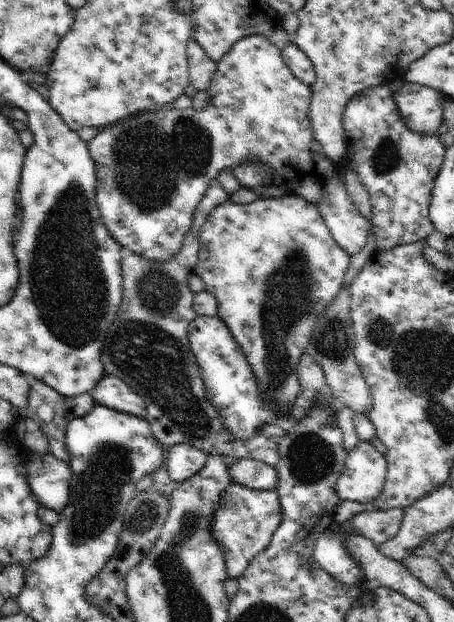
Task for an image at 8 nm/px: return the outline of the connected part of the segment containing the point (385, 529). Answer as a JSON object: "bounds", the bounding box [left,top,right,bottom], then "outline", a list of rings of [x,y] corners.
{"bounds":[348,508,404,546],"outline":[[[395,508],[388,511],[359,512],[348,521],[355,531],[373,541],[379,546],[388,540],[393,540],[402,525],[404,509]]]}

